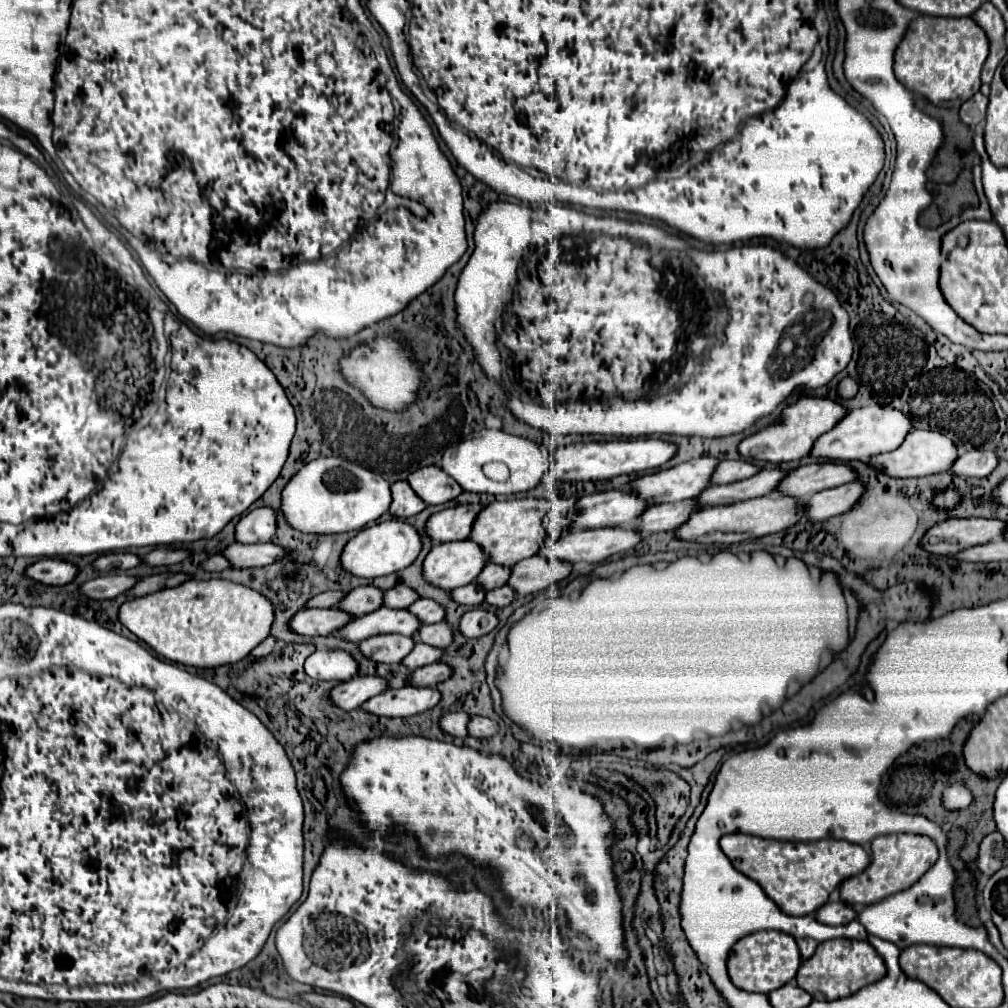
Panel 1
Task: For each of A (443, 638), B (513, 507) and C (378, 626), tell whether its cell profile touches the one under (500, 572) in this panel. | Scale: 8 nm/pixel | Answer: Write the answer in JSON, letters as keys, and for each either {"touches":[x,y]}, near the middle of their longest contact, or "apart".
{"A":"apart","B":{"touches":[500,564]},"C":"apart"}

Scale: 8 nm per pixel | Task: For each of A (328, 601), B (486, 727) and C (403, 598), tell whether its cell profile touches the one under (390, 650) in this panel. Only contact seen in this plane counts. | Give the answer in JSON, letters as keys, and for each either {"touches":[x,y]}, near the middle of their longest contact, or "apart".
{"A":"apart","B":"apart","C":"apart"}

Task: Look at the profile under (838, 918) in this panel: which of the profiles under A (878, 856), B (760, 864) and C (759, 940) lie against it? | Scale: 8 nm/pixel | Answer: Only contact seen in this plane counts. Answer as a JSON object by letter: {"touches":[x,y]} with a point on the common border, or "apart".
{"A":{"touches":[850,903]},"B":{"touches":[820,907]},"C":"apart"}

